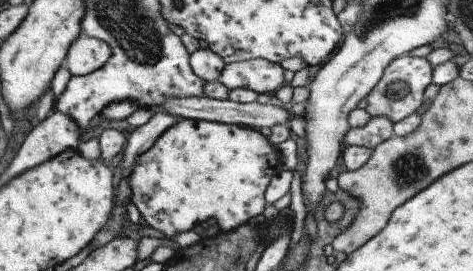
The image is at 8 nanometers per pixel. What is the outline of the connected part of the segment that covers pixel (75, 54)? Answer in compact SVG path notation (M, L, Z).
M89 36L78 37L67 50L64 68L70 72L70 76L88 76L97 71L110 55L105 42Z

